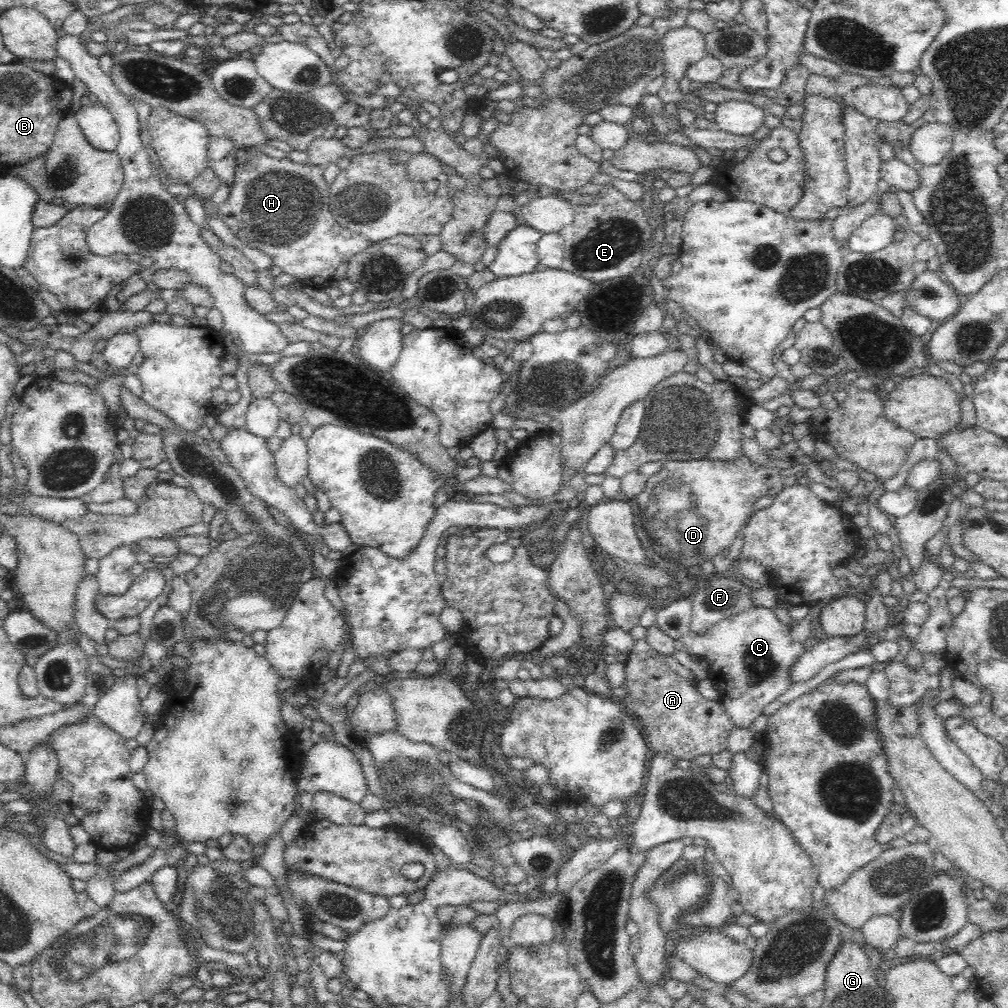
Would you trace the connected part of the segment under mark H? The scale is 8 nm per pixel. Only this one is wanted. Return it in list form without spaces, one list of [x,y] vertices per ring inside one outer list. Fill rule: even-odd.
[[[242,149],[237,151],[238,168],[230,185],[228,197],[216,206],[216,214],[228,225],[230,232],[245,246],[262,250],[270,256],[272,265],[280,266],[284,274],[296,279],[297,285],[308,284],[322,289],[328,288],[335,280],[336,270],[346,264],[353,256],[364,252],[370,244],[360,233],[342,228],[332,216],[330,208],[329,184],[323,175],[323,167],[295,164],[288,158],[276,159],[266,154]]]

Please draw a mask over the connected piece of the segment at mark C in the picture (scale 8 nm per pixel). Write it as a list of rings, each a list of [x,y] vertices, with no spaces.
[[[768,607],[748,609],[739,615],[721,620],[711,626],[705,634],[692,634],[682,636],[675,642],[675,650],[698,656],[708,663],[708,676],[711,683],[719,692],[719,702],[729,714],[732,722],[738,728],[748,728],[760,715],[764,706],[774,702],[782,696],[792,684],[796,682],[791,677],[791,672],[798,660],[808,652],[812,642],[798,642],[791,636],[792,628],[778,619],[776,613]]]

